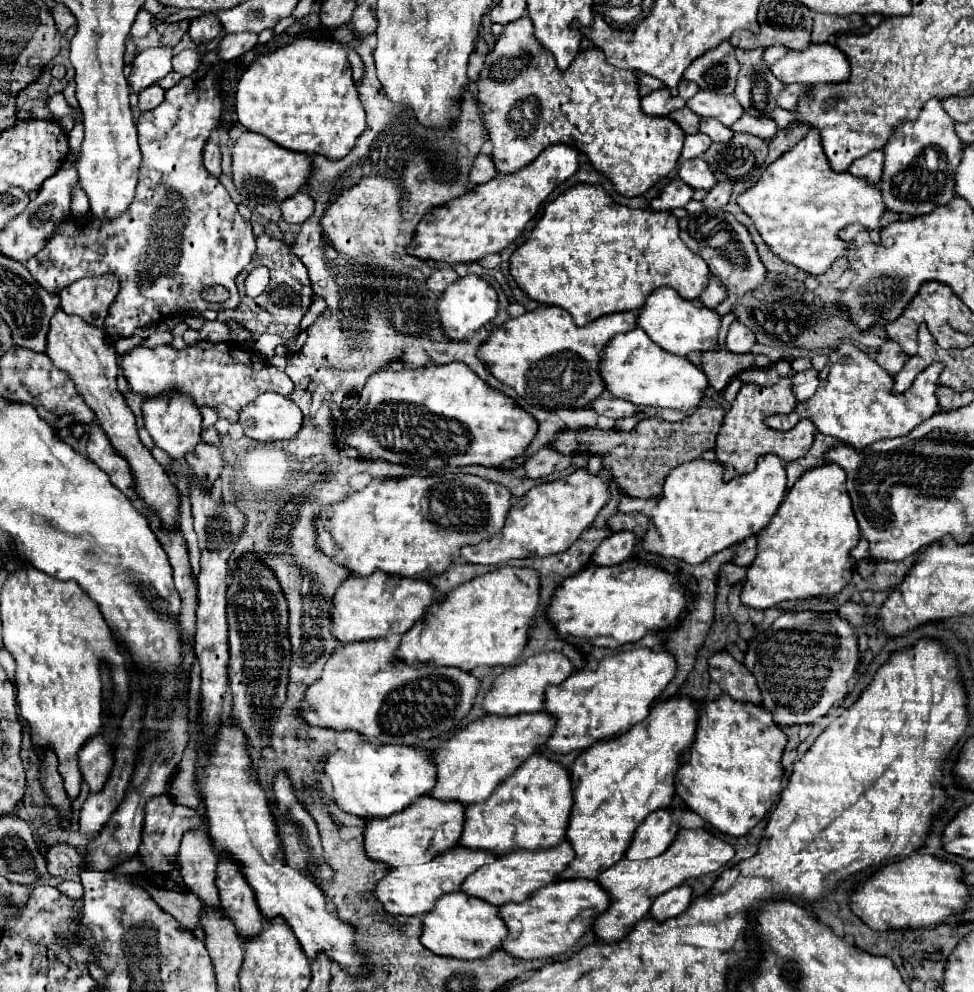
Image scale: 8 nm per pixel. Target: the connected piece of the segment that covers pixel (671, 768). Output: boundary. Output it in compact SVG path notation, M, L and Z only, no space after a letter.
M677 696L661 700L651 708L647 720L631 726L625 734L593 744L577 756L571 766L575 804L567 828L567 840L577 856L563 872L565 880L597 880L601 872L623 856L629 860L653 858L673 842L681 826L675 810L667 806L671 806L675 796L675 772L695 740L697 722L699 704L693 698Z

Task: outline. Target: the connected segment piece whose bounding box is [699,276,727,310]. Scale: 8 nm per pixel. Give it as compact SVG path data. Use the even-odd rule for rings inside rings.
M711 276L711 282L709 282L707 290L699 296L699 300L703 302L703 306L715 310L725 298L727 298L727 290L723 288L723 284L719 284L719 280L715 280L715 276Z

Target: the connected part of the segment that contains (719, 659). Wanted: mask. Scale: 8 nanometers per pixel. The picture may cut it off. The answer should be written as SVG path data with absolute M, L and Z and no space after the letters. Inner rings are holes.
M719 652L709 658L709 674L711 680L717 682L733 700L759 706L761 692L755 684L755 676L751 676L751 672L747 672L747 668L743 668L743 664L729 652Z

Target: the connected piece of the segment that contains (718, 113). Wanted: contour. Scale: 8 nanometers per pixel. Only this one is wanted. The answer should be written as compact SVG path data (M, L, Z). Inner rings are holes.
M701 90L691 100L687 100L687 106L701 118L715 118L723 122L725 126L731 126L743 116L741 104L735 100L733 94L719 96L715 92Z

